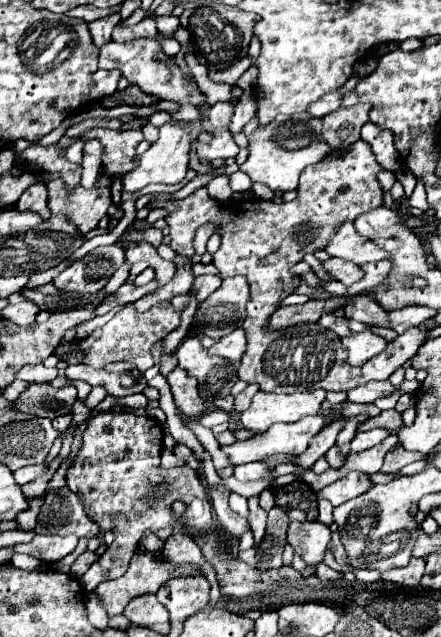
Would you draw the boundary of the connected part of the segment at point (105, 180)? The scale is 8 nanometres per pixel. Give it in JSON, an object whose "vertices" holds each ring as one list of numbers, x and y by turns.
{"vertices":[[90,129,82,137,86,139,100,139,104,145,102,167,104,173,98,175,96,185,106,187,110,185,114,175,124,175,136,167,136,145,144,139,142,131,112,131,112,129]]}

